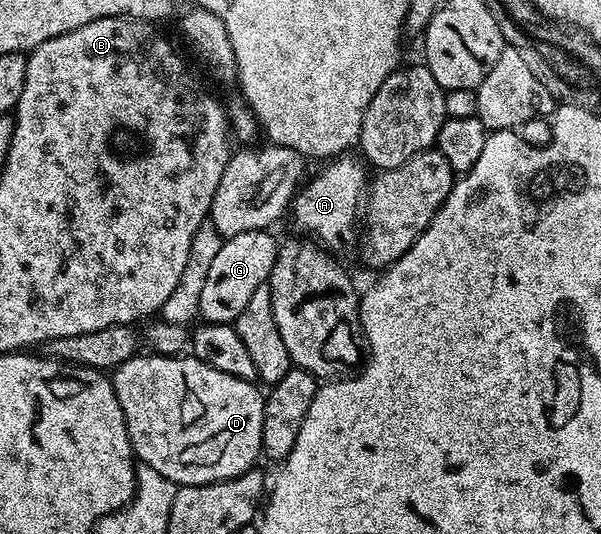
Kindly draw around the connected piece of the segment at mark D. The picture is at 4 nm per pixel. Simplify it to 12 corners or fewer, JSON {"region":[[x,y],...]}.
{"region":[[192,355],[110,374],[131,452],[180,485],[260,460],[264,394]]}

